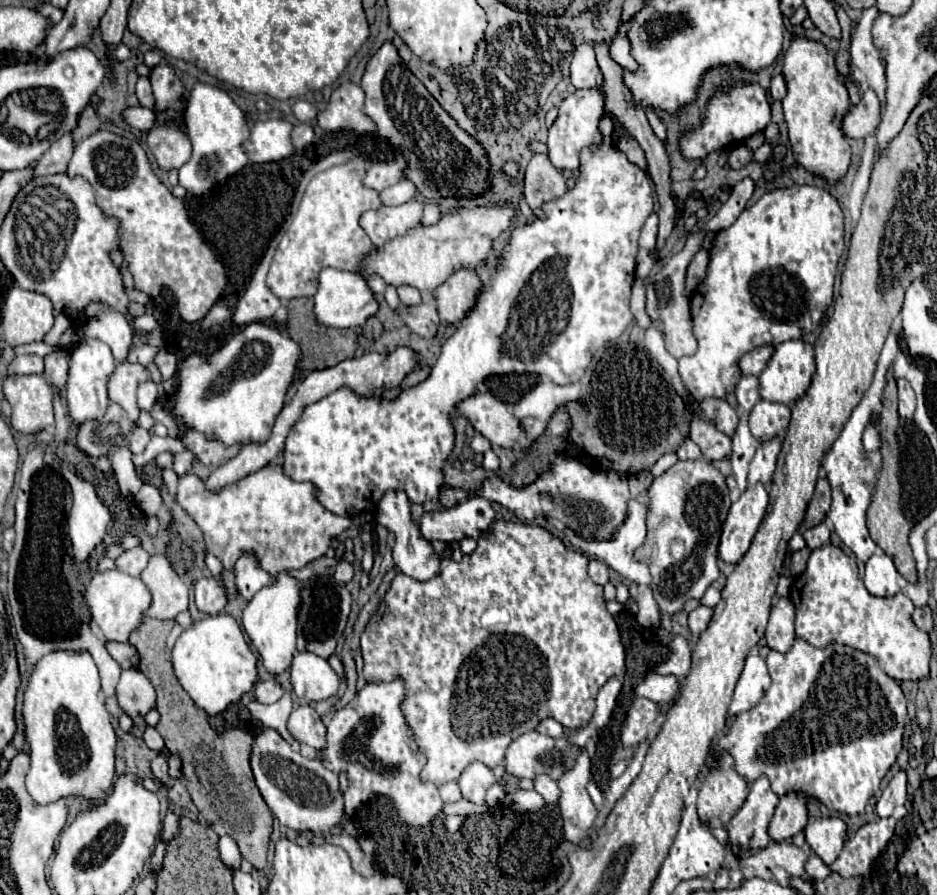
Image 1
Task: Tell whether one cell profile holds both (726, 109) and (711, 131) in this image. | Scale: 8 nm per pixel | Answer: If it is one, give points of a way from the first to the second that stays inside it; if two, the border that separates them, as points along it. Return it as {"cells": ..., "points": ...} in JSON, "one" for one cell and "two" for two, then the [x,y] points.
{"cells":"one","points":[[720,122]]}

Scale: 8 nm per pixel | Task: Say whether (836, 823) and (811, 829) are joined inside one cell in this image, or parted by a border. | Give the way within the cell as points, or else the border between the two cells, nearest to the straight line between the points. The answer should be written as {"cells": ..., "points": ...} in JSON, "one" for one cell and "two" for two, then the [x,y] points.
{"cells":"one","points":[[823,827]]}

